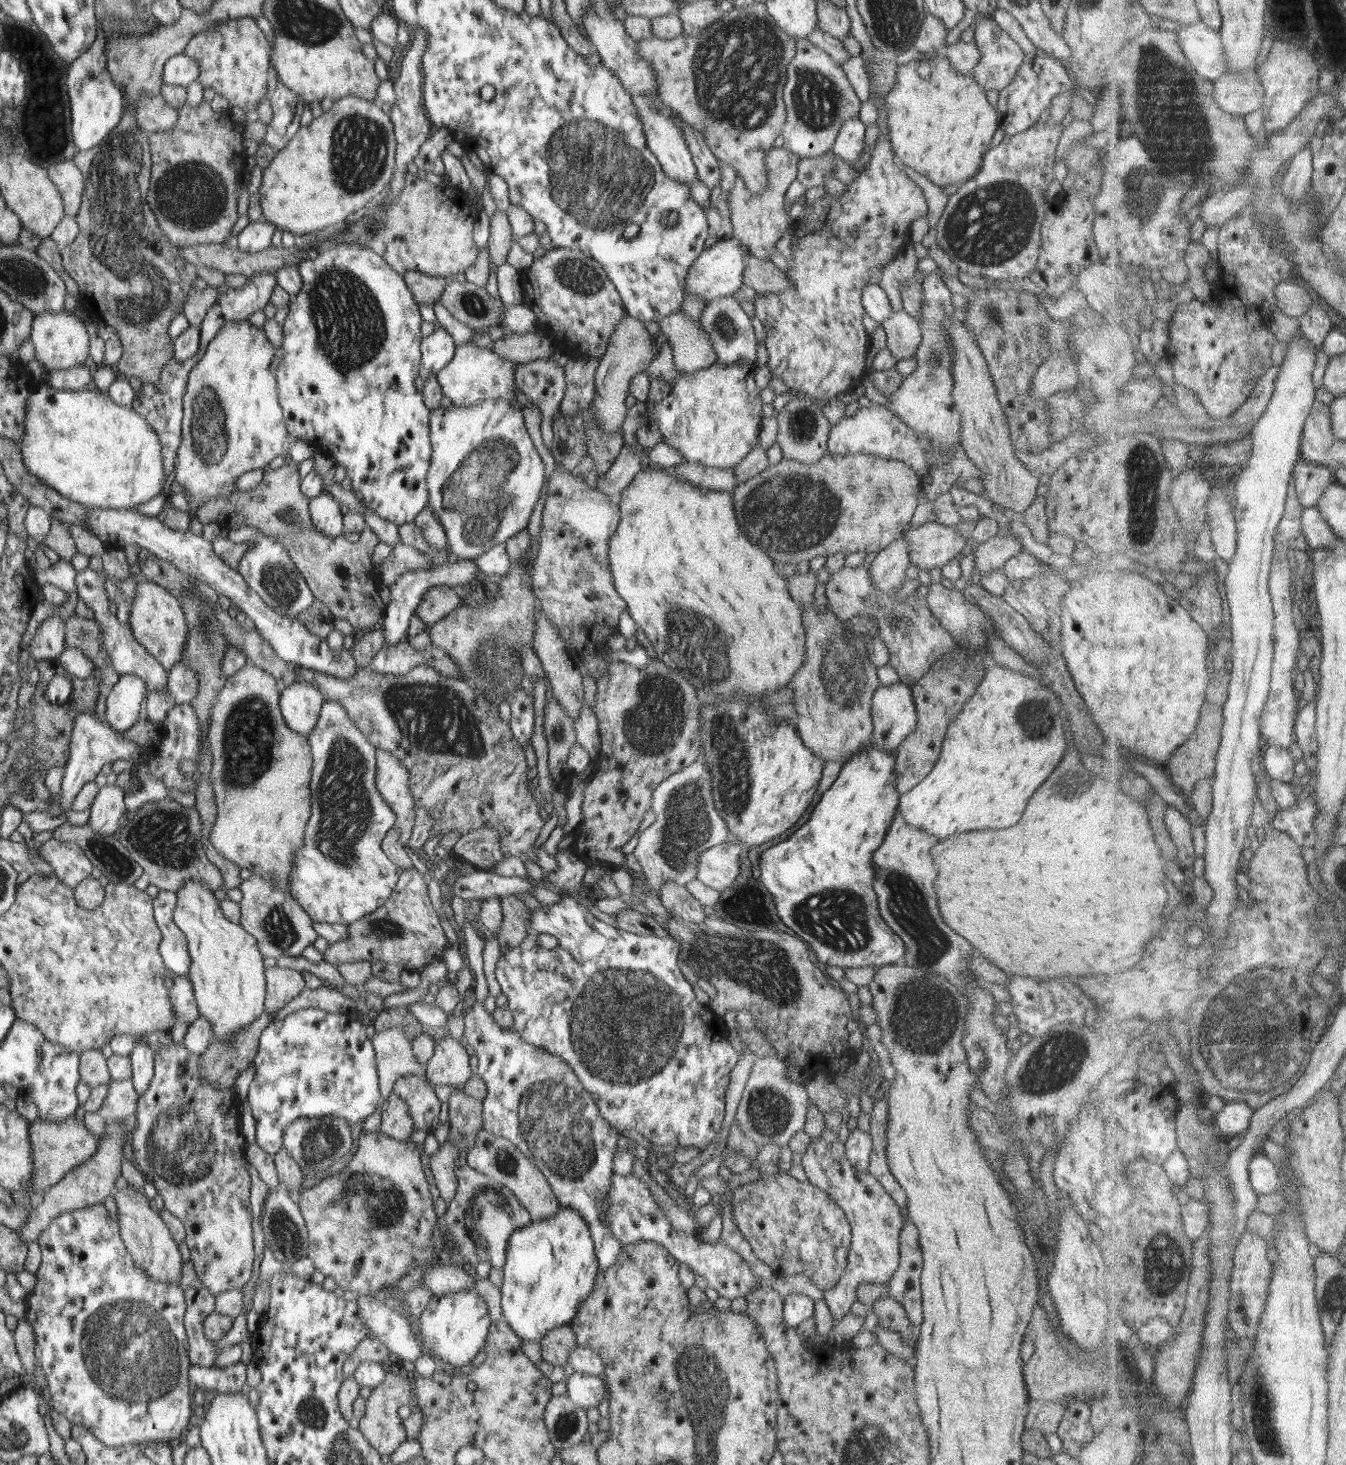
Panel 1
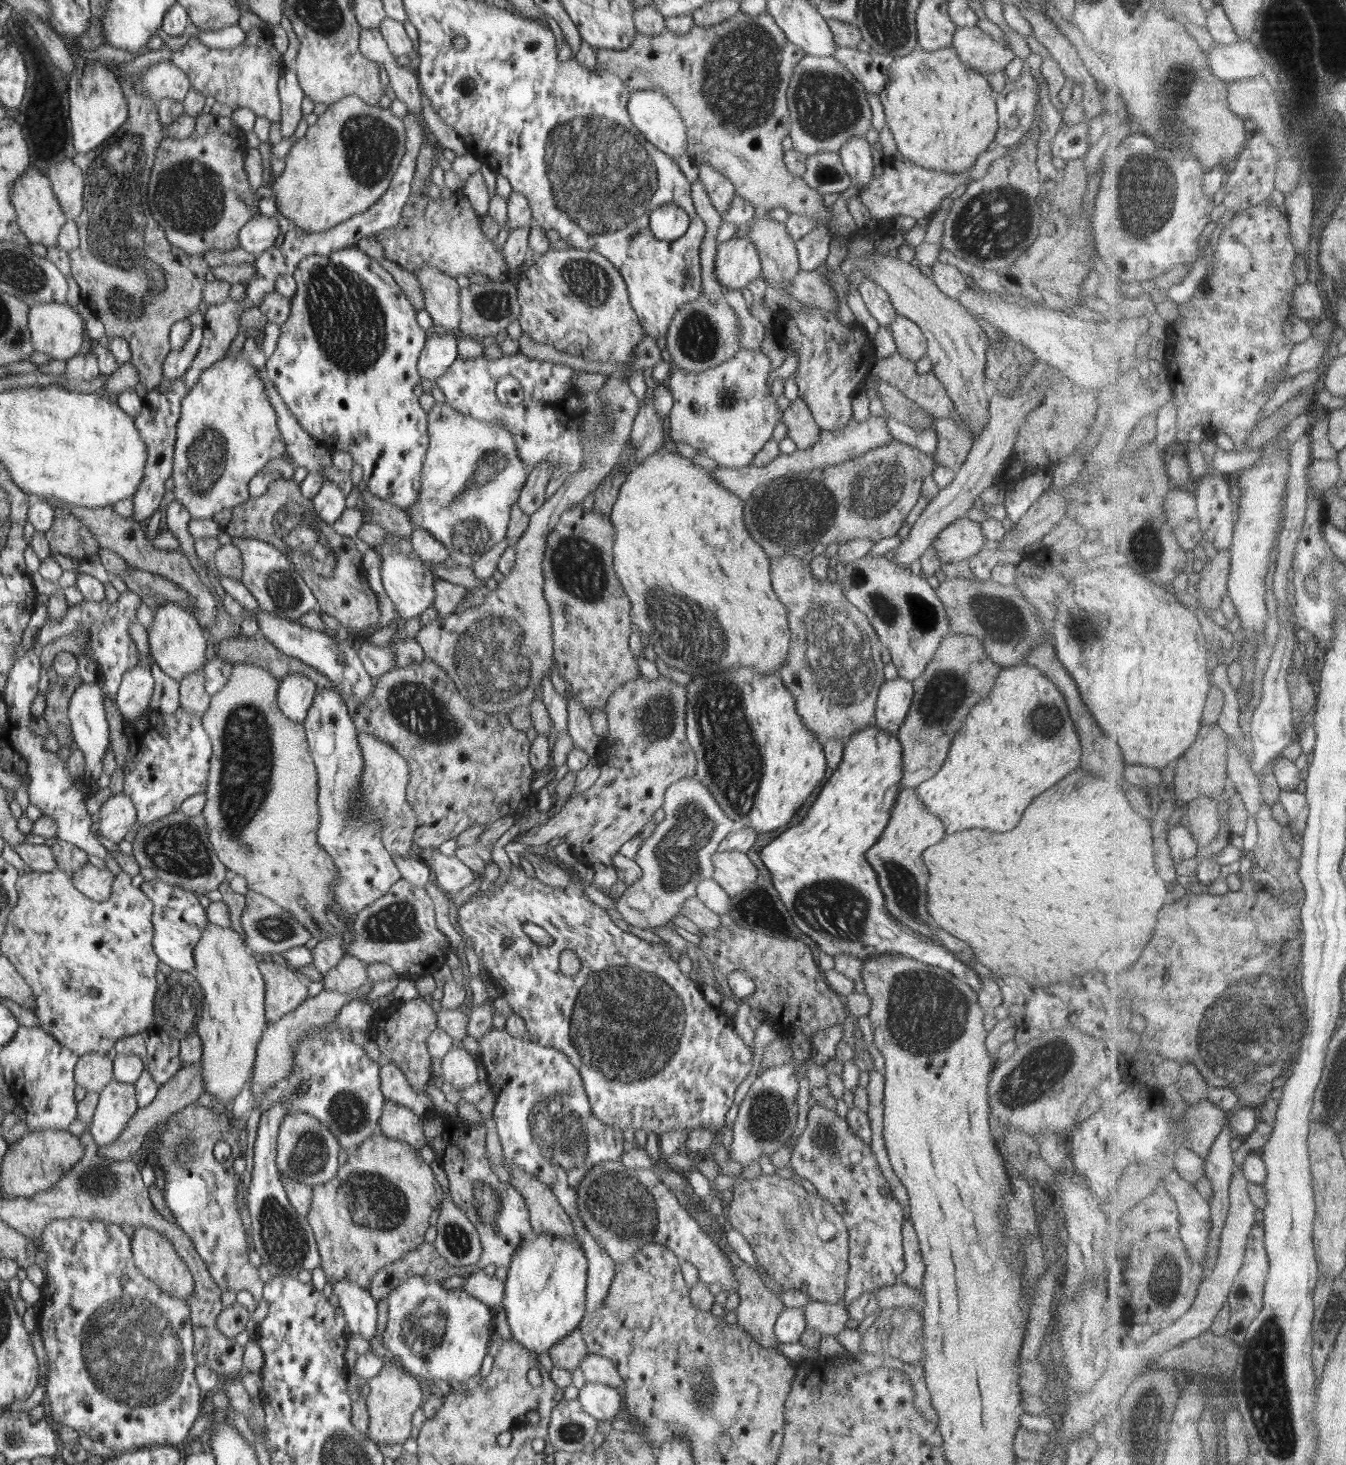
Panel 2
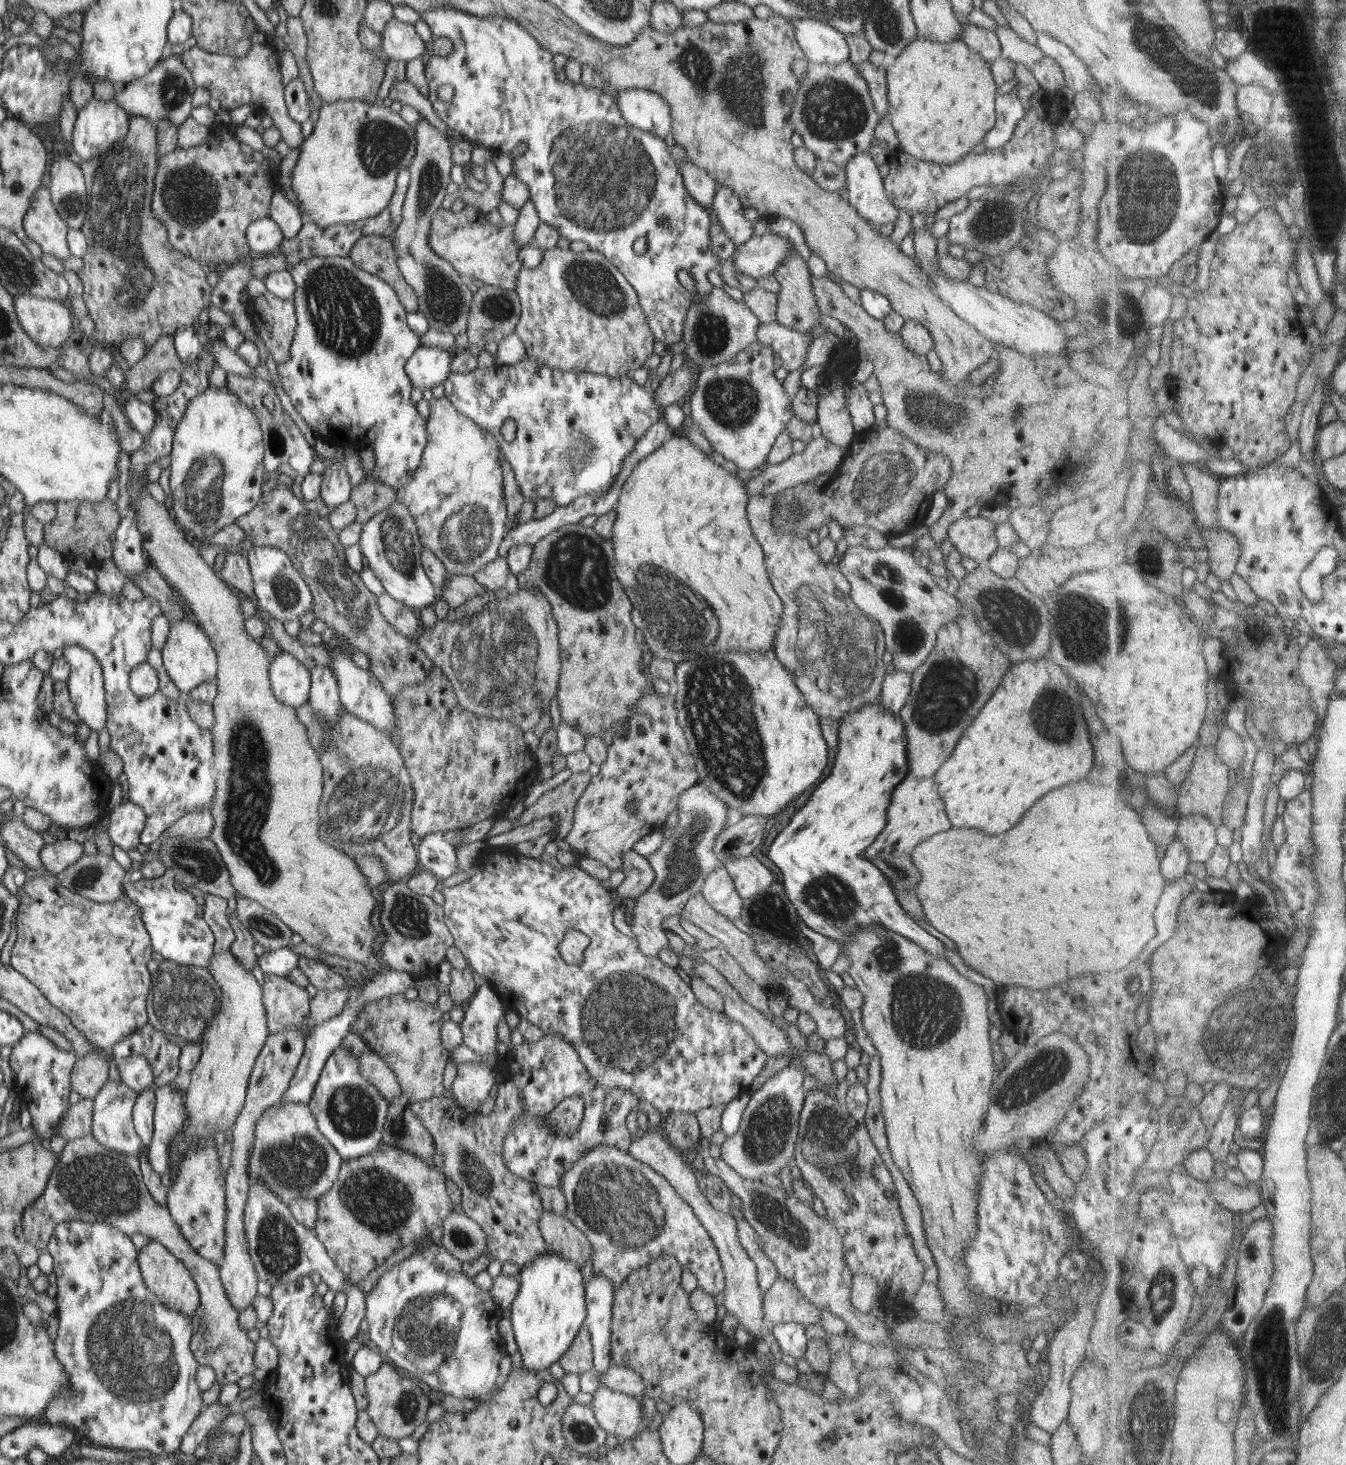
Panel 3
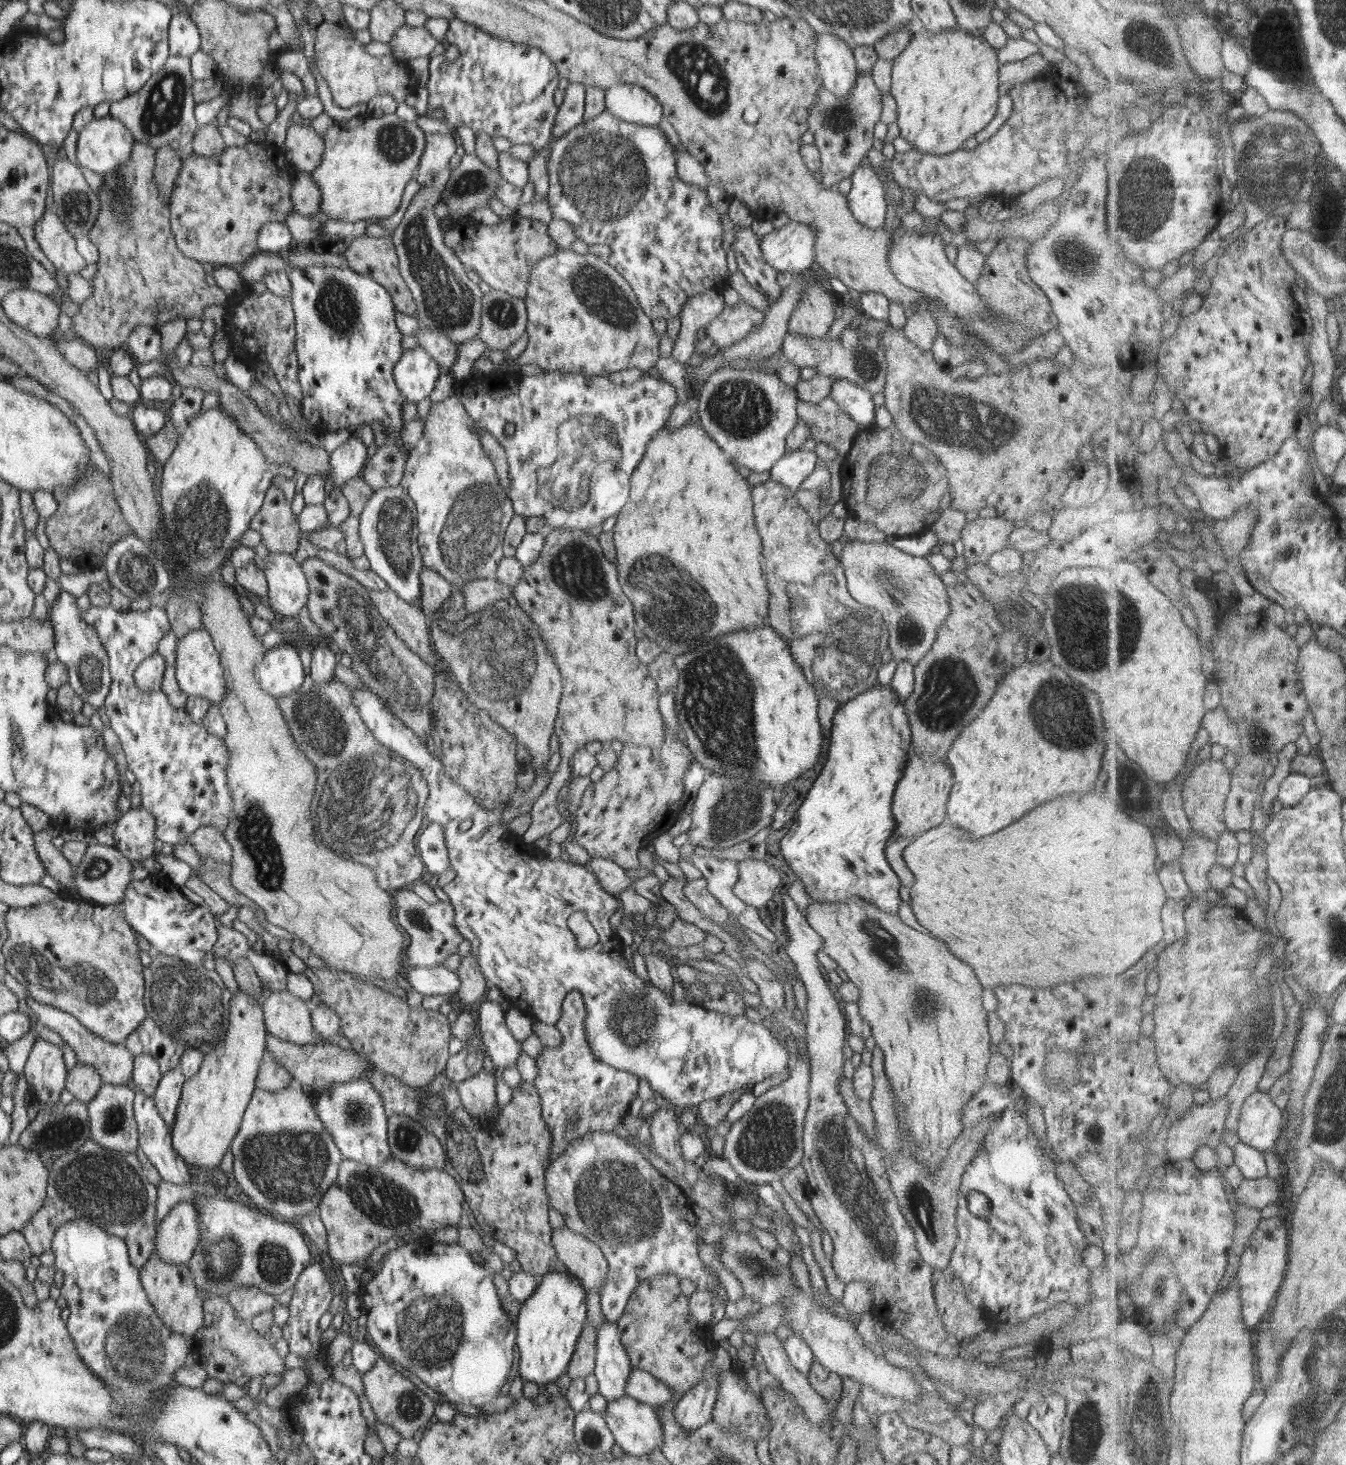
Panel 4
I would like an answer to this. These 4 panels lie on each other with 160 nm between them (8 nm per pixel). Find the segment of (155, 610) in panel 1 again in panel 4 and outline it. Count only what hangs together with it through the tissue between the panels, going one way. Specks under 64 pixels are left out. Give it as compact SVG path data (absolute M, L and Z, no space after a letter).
M204 629L188 633L185 638L178 640L176 656L173 662L175 677L182 692L189 697L205 698L214 708L217 708L225 700L227 680L220 652L210 633Z

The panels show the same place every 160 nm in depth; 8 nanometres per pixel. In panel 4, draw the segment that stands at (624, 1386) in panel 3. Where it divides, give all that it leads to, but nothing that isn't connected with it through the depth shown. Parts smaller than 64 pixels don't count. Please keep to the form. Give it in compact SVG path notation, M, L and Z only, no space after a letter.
M633 1369L625 1386L625 1394L649 1405L666 1405L673 1392L667 1384L642 1369Z

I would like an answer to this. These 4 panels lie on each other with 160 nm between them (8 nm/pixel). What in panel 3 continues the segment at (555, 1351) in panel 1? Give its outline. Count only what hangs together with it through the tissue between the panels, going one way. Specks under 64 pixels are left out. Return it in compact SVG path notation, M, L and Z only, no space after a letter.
M586 1320L582 1322L576 1338L572 1341L570 1348L561 1356L558 1364L561 1364L566 1373L579 1375L593 1369L593 1346Z

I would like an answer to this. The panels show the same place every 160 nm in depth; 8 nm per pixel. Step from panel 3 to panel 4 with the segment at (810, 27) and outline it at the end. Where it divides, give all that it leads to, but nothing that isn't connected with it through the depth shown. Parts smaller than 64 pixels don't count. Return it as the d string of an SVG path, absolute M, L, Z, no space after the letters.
M816 33L814 58L823 86L838 98L849 96L856 85L858 71L848 44L833 33Z

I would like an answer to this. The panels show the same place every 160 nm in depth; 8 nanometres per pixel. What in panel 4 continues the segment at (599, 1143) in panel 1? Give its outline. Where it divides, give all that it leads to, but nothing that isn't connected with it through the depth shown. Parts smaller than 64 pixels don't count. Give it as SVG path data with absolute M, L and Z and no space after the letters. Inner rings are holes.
M571 991L562 1002L560 1021L556 1023L562 1034L562 1043L554 1047L544 1047L538 1058L538 1078L534 1086L542 1104L543 1119L551 1125L553 1147L549 1152L547 1168L557 1159L564 1149L585 1134L610 1131L623 1123L624 1117L636 1098L638 1098L639 1078L634 1073L611 1067L601 1061L584 1034L586 1008L582 996ZM606 1319L606 1322L602 1326L597 1327L596 1348L597 1355L594 1374L598 1381L598 1393L607 1401L624 1397L626 1395L625 1386L627 1385L628 1377L634 1368L632 1368L630 1357L627 1355L626 1349L622 1344L616 1322Z

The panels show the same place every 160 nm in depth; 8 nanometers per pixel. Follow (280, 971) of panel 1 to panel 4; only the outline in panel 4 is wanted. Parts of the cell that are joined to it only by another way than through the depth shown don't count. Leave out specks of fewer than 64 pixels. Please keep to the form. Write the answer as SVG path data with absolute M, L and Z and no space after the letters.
M288 991L274 992L263 1004L266 1029L296 1045L320 1045L322 1039L314 1031L310 1007Z

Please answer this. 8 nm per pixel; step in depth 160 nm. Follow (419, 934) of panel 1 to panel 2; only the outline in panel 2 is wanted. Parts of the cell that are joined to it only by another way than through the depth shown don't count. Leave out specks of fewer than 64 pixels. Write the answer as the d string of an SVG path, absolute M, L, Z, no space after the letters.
M403 878L388 892L361 910L349 922L350 938L346 956L356 957L366 965L383 962L404 975L435 975L445 963L449 942L435 923L435 908L426 889L418 888Z

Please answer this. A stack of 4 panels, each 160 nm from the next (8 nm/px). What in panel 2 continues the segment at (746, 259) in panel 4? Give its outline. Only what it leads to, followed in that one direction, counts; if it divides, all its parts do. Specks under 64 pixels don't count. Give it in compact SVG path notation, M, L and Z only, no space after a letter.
M705 162L699 164L698 179L706 187L711 203L719 212L719 215L724 216L730 210L730 202L732 202L736 193L731 180Z

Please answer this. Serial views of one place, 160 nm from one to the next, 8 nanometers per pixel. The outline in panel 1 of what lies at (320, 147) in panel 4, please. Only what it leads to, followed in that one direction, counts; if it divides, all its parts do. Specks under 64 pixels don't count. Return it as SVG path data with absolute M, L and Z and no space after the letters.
M252 17L233 19L202 32L188 43L184 53L198 61L201 74L197 81L204 88L212 88L215 94L223 96L231 107L246 111L257 108L261 100L267 98L267 84L270 66L270 53L273 50L264 32L258 28Z

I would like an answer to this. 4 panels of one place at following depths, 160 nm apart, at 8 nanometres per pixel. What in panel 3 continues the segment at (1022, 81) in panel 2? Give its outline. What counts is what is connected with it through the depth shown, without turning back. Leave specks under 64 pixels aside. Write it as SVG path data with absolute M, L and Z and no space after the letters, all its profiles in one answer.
M1016 90L995 96L995 125L984 135L983 143L988 149L1000 148L1012 138L1018 121L1026 110L1018 99Z

